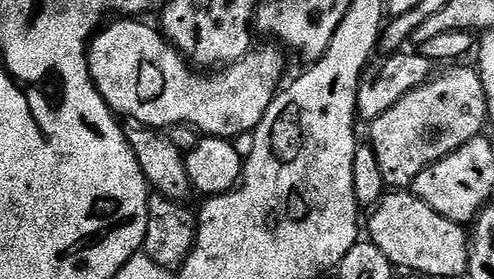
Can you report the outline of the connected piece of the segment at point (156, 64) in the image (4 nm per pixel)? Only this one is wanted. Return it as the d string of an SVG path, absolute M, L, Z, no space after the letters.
M136 17L117 18L101 26L92 36L92 42L88 44L88 68L92 79L117 116L137 119L143 126L157 129L189 123L205 136L217 139L235 140L237 135L247 131L255 132L262 117L266 117L266 109L270 109L281 86L285 52L279 46L257 46L242 56L237 63L224 65L215 73L206 73L210 75L199 75L201 72L194 69L192 63L176 47L170 45L155 26L152 28L150 24L144 22L148 21L141 21Z

